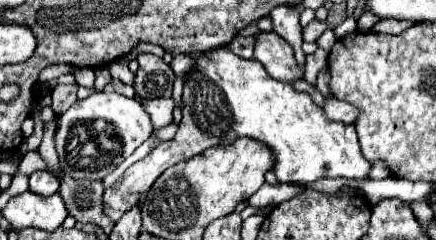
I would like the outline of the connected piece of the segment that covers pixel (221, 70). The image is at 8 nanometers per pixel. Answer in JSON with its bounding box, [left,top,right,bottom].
[104,50,372,222]

